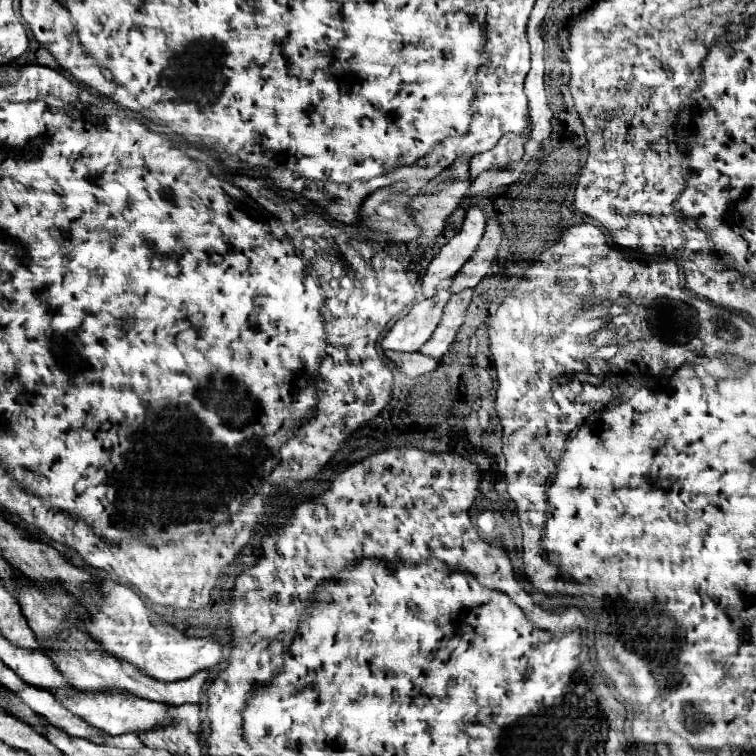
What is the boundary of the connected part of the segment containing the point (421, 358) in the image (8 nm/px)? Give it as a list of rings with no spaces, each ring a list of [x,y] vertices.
[[[387,350],[385,356],[389,360],[393,360],[397,364],[397,368],[409,376],[409,378],[417,378],[423,374],[429,374],[435,370],[435,366],[439,366],[439,362],[431,356],[425,356],[421,352],[395,352],[395,350]]]

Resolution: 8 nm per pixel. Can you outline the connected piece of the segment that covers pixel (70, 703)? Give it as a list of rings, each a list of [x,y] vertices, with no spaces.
[[[79,692],[71,698],[63,698],[61,704],[77,714],[79,718],[87,720],[91,726],[103,730],[105,734],[117,736],[117,734],[129,734],[129,732],[147,732],[147,730],[155,730],[155,728],[163,728],[169,724],[175,724],[175,720],[169,714],[169,706],[163,706],[161,702],[147,702],[141,698],[135,698],[131,694],[125,692],[103,692],[103,694],[85,694]]]

